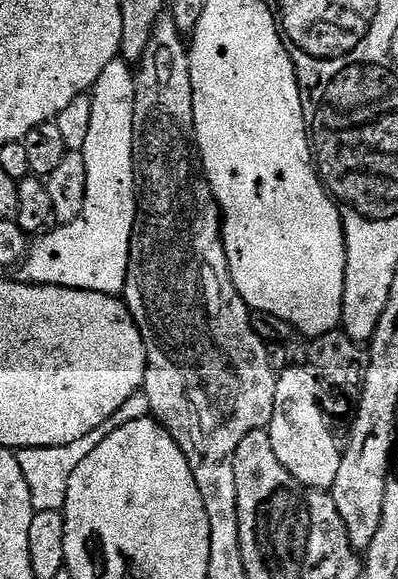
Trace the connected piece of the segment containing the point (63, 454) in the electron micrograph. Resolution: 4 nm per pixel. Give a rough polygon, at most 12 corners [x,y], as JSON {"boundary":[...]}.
{"boundary":[[142,391],[75,443],[16,450],[34,510],[62,512],[75,467],[149,417]]}

